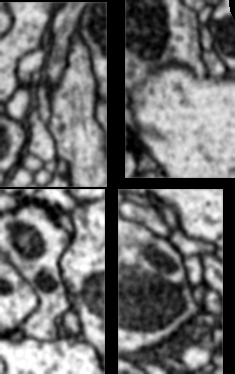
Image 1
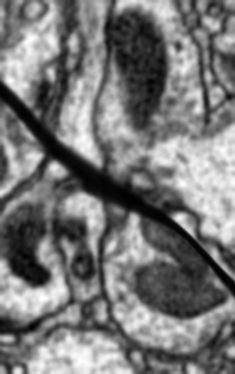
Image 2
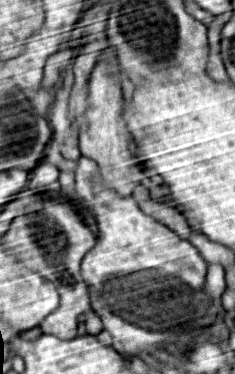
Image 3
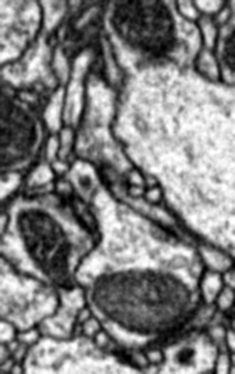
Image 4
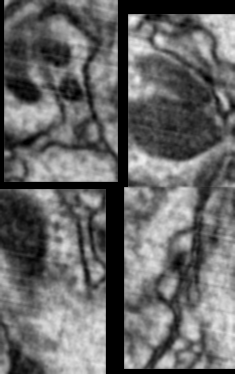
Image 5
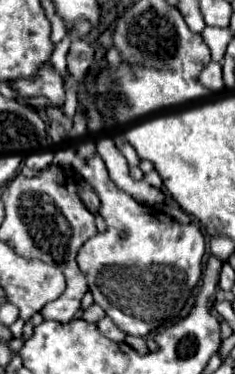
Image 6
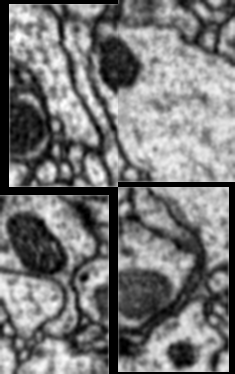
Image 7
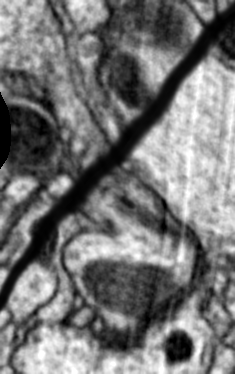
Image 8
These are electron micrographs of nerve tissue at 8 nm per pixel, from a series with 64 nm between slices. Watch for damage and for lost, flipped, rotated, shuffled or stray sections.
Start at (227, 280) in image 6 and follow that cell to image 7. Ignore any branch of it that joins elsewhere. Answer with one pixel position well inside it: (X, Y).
(219, 283)

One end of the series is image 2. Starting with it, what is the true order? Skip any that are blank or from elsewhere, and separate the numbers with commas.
2, 5, 1, 3, 4, 6, 8, 7

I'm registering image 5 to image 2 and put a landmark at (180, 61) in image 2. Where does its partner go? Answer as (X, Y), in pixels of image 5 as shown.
(58, 240)

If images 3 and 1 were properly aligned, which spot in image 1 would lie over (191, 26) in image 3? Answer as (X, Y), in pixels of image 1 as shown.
(180, 12)

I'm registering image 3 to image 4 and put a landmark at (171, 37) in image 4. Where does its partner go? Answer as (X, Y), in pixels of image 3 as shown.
(176, 35)

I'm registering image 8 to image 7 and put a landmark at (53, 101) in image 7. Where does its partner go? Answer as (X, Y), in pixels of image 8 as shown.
(60, 110)

